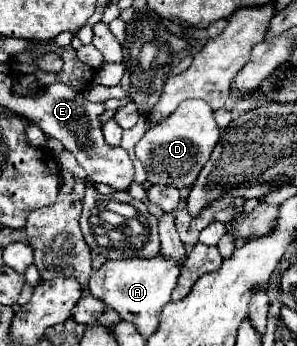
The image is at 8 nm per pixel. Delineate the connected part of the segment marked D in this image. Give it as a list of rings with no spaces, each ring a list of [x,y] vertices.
[[[186,100],[162,124],[146,130],[142,140],[136,144],[136,158],[148,166],[150,184],[168,184],[186,190],[194,184],[202,166],[208,162],[218,138],[220,132],[212,108],[202,100]]]

